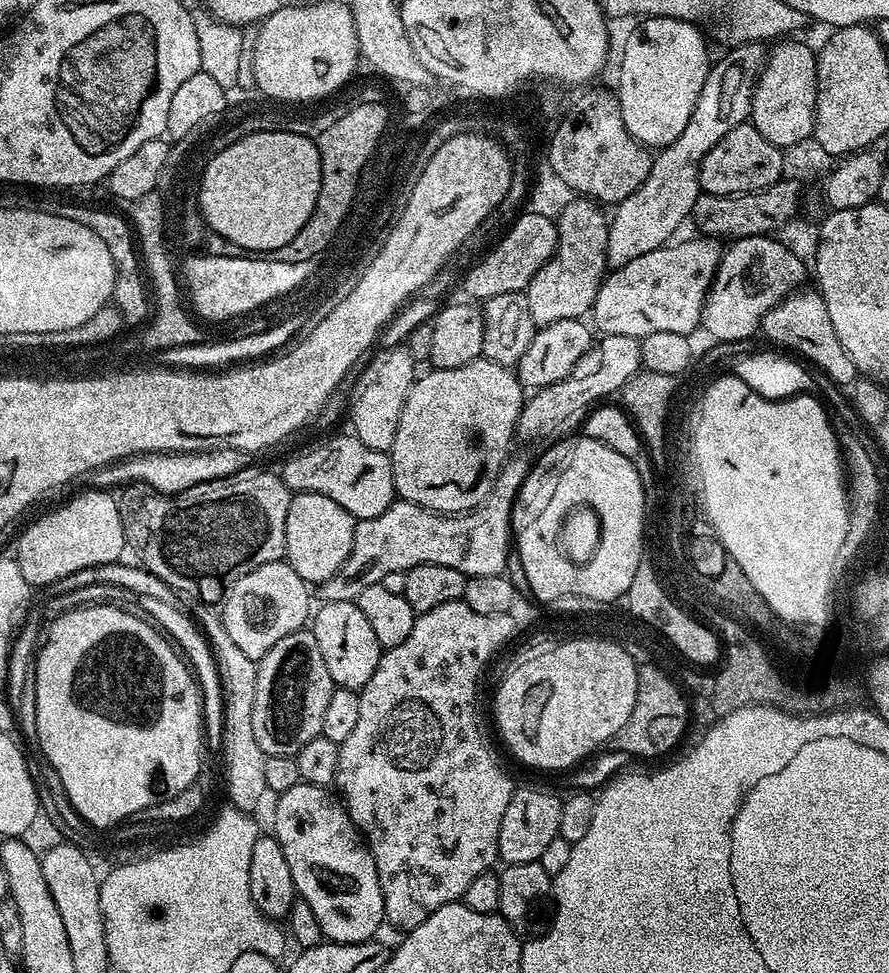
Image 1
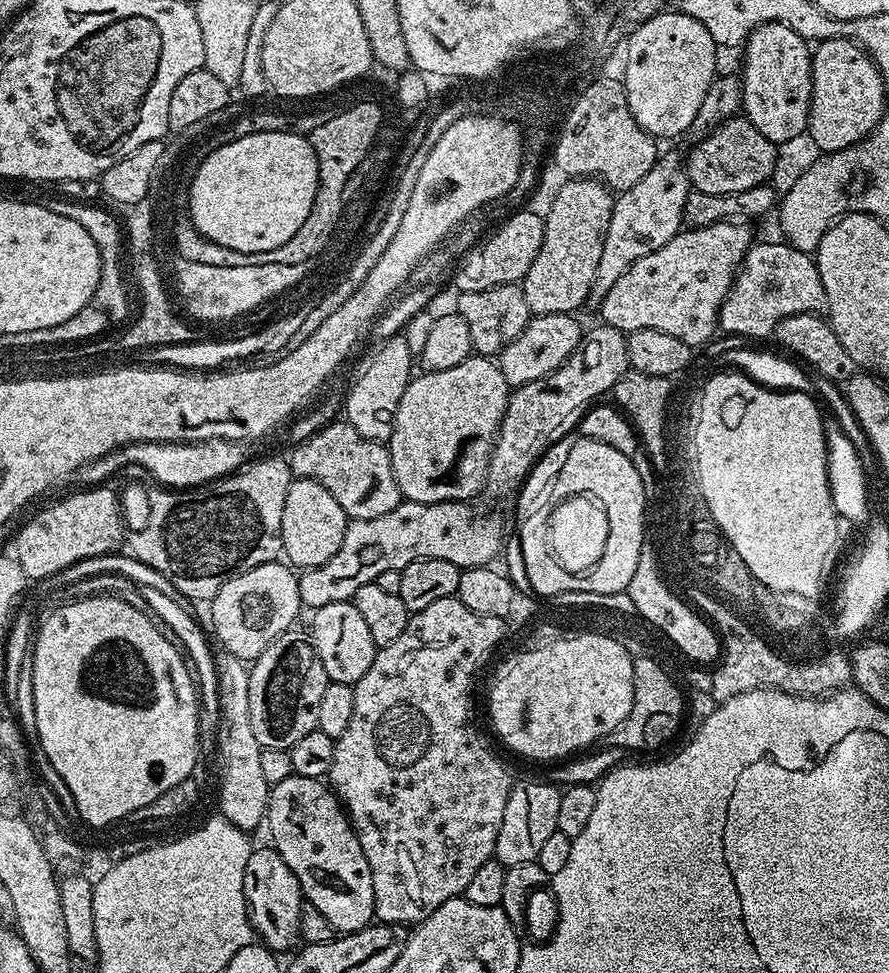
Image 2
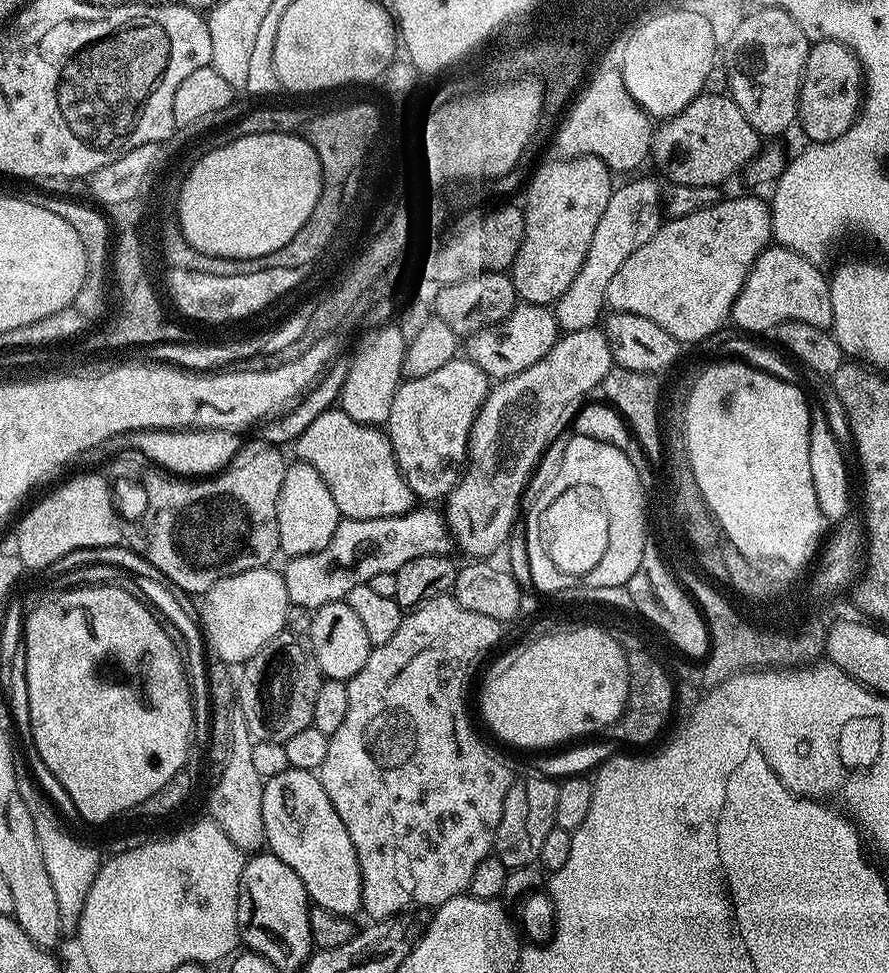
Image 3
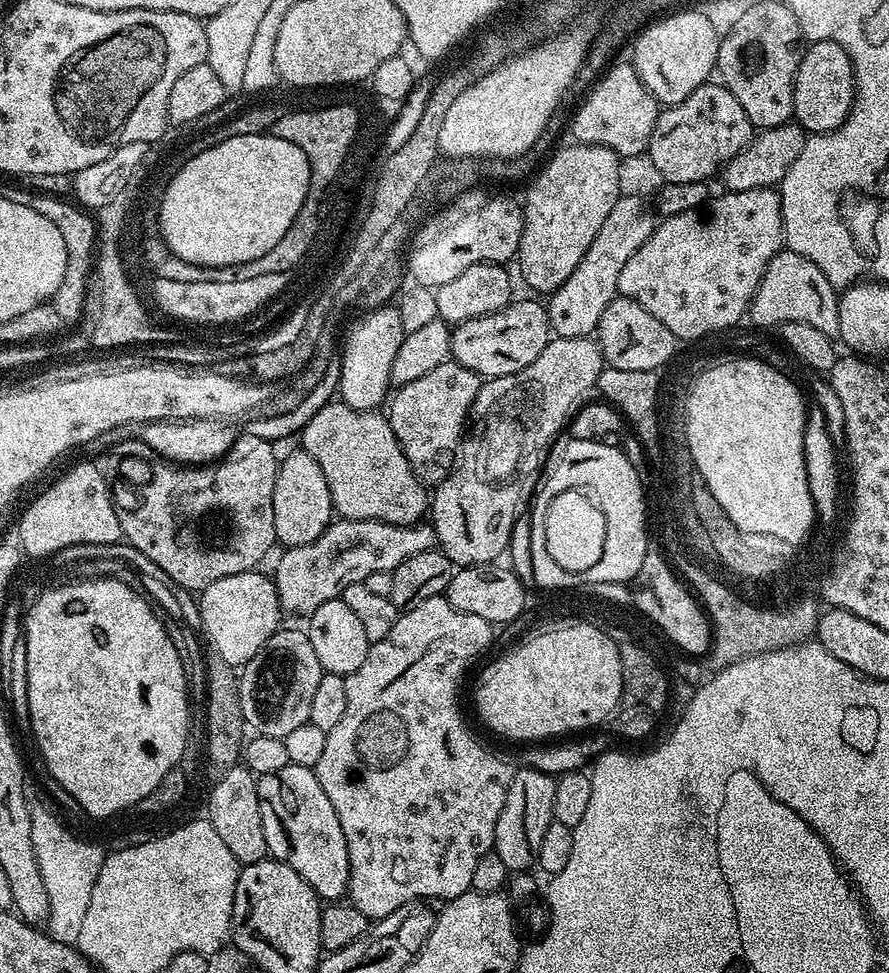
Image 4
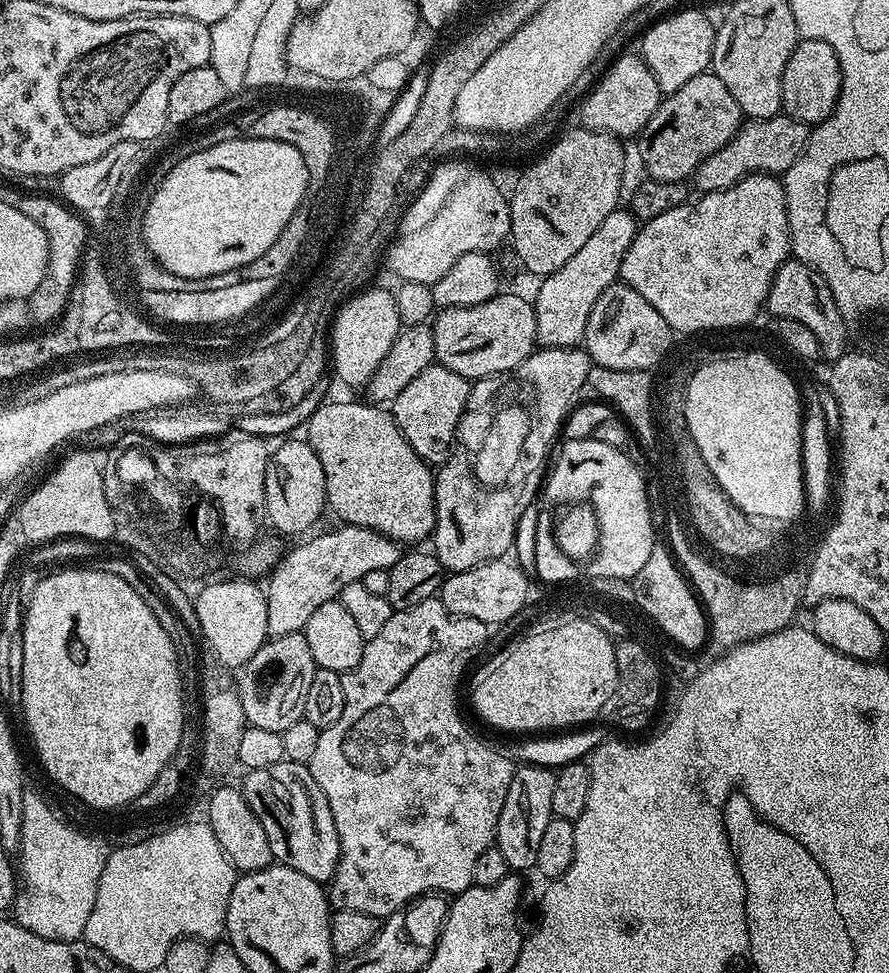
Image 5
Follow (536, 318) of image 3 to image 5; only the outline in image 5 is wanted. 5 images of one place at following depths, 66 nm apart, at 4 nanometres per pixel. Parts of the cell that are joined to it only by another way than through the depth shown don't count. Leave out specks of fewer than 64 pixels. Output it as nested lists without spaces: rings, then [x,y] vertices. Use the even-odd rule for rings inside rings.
[[[508,290],[500,295],[482,302],[478,306],[443,309],[432,324],[436,360],[444,367],[462,374],[470,382],[484,379],[485,376],[496,376],[500,372],[509,372],[517,368],[527,356],[532,355],[537,347],[536,309],[531,299],[523,300]]]

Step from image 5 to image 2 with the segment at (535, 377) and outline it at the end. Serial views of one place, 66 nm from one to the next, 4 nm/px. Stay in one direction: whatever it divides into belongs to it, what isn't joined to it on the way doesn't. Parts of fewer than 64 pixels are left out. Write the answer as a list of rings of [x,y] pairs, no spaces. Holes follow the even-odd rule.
[[[603,322],[597,323],[597,328],[587,329],[581,339],[578,351],[566,363],[554,370],[544,380],[535,380],[523,384],[509,395],[508,405],[504,411],[504,420],[496,431],[496,443],[492,445],[492,457],[488,463],[487,491],[497,492],[500,496],[508,496],[517,491],[528,479],[529,472],[536,465],[537,460],[549,451],[568,431],[575,429],[585,412],[601,398],[607,397],[613,386],[622,378],[624,372],[629,371],[628,338],[614,326]]]

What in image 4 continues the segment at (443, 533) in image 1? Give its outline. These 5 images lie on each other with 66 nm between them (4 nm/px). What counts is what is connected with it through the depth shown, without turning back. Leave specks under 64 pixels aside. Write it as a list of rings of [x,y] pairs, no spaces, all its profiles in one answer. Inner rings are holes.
[[[333,519],[328,529],[314,538],[314,542],[281,551],[280,561],[274,571],[280,611],[307,618],[325,602],[341,599],[346,586],[363,584],[369,574],[375,574],[378,570],[391,573],[402,562],[406,562],[406,558],[436,547],[436,532],[428,522],[413,526],[381,520]]]

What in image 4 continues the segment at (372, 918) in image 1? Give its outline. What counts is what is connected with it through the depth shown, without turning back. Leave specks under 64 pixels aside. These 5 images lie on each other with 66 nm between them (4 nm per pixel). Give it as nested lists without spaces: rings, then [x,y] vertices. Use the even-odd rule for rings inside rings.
[[[287,764],[274,774],[259,777],[256,790],[269,853],[294,869],[321,901],[339,901],[347,893],[350,878],[346,834],[342,834],[342,822],[338,822],[338,814],[334,814],[334,806],[330,806],[315,771]]]

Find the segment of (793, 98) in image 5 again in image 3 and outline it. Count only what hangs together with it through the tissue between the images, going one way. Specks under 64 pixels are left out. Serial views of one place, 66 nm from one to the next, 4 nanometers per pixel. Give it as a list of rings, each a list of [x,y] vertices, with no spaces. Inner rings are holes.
[[[836,40],[815,41],[808,49],[804,81],[800,87],[798,128],[813,144],[830,142],[846,134],[860,114],[864,91],[864,70],[852,49]]]

